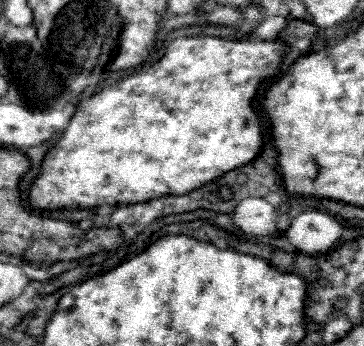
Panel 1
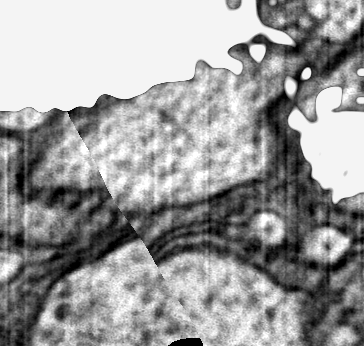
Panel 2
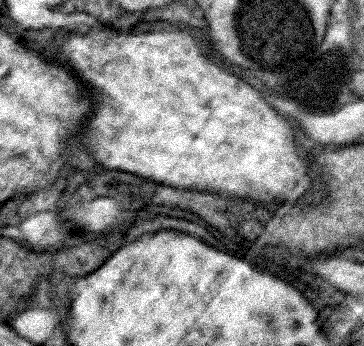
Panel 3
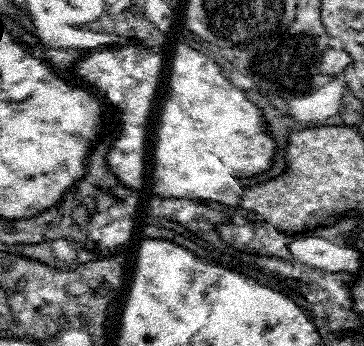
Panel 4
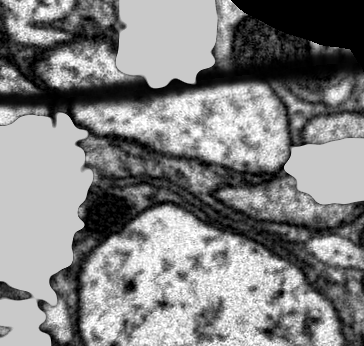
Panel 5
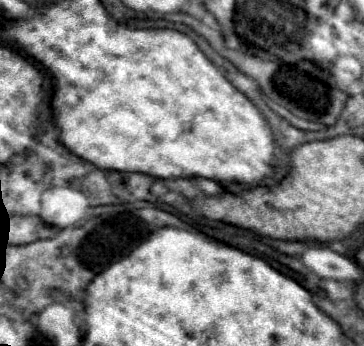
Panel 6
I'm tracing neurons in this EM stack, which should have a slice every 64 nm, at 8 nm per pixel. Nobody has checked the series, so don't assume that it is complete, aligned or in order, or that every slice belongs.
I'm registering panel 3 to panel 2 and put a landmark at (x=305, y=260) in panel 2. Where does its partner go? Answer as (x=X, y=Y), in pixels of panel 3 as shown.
(x=67, y=246)

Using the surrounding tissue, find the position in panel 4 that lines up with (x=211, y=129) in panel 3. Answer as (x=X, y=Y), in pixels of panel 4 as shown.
(x=195, y=140)

